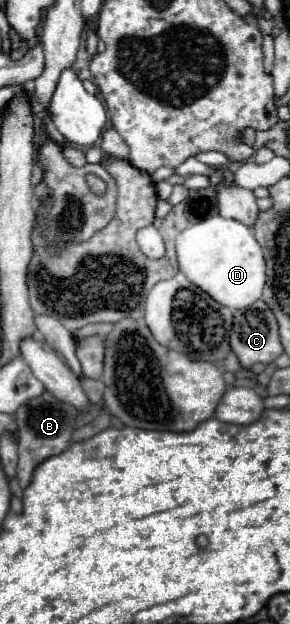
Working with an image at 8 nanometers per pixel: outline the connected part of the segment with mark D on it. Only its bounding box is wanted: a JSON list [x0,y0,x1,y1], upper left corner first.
[175,216,265,310]

